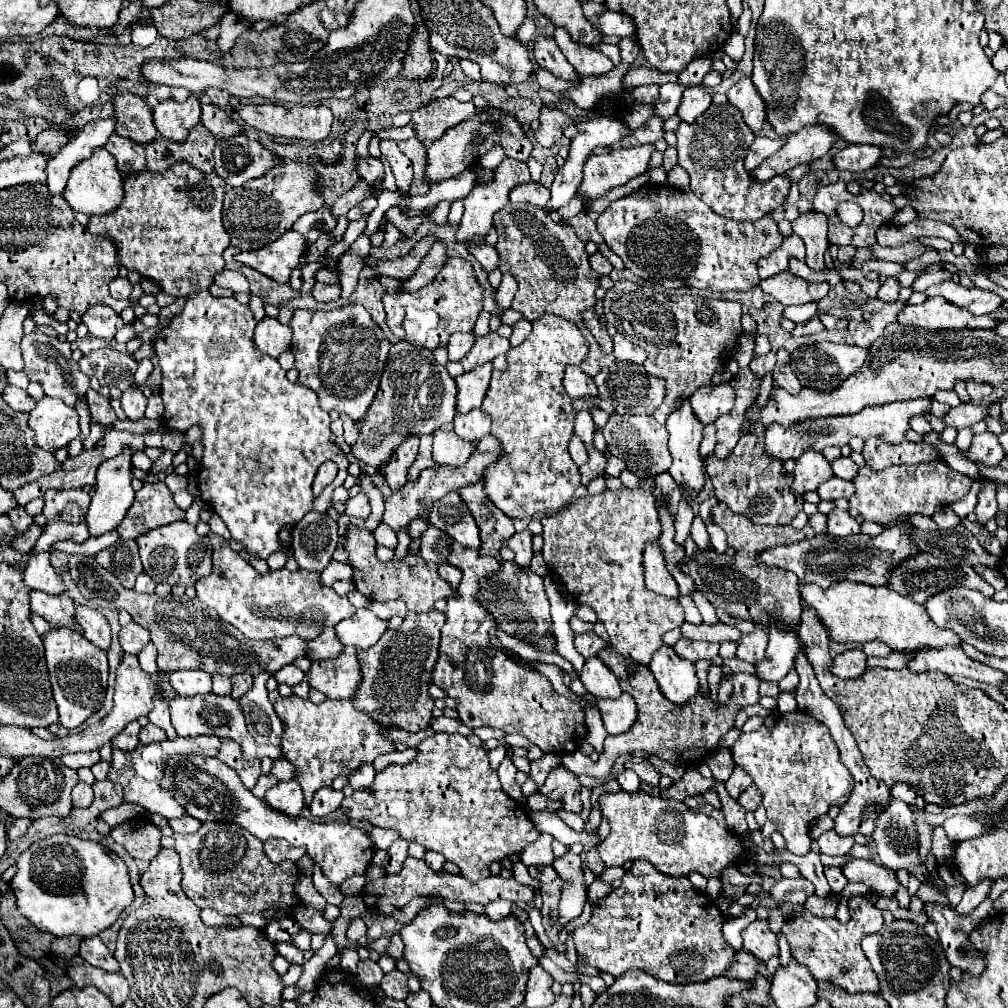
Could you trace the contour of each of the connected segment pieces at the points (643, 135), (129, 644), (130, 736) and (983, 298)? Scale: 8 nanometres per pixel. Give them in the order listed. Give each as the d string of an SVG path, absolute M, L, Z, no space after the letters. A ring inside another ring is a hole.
M654 115L650 117L640 129L632 131L632 137L626 137L624 141L616 143L618 147L626 147L626 145L644 145L644 143L656 143L664 137L664 121L662 117Z
M130 621L126 627L120 629L118 639L126 653L140 653L144 645L150 641L150 633L142 625L136 625L134 621Z
M132 721L128 723L114 739L112 739L112 745L122 749L122 751L132 751L140 741L138 741L138 735L140 735L140 723L138 721Z
M946 281L946 283L940 283L940 285L934 285L926 291L928 297L934 297L934 295L942 295L944 299L948 299L950 303L958 305L958 307L966 307L970 309L974 315L984 315L984 313L990 313L998 307L1002 307L1004 299L998 297L996 293L990 293L990 291L984 291L984 289L978 289L978 287L972 287L972 289L966 289L962 287L960 283L954 283L954 281Z

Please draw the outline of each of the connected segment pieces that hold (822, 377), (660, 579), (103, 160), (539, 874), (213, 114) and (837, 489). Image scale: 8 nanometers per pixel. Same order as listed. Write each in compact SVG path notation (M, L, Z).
M824 341L824 343L798 347L792 353L790 367L802 385L814 387L820 391L830 391L830 389L838 387L848 375L856 373L856 369L860 369L860 365L864 365L864 361L866 361L866 349L856 347L856 345L838 345L838 343Z
M654 539L652 543L646 545L644 551L644 577L646 577L646 587L658 595L664 595L668 599L674 599L680 595L676 581L670 577L664 557L660 553L658 541Z
M104 147L94 149L88 159L84 159L78 165L72 167L72 173L70 173L66 189L64 189L64 199L70 203L70 207L74 211L82 211L86 215L110 213L112 209L116 209L120 205L122 195L124 195L124 191L122 191L122 175L116 169L114 157Z
M532 865L532 867L528 867L528 871L540 883L550 883L550 881L554 881L558 877L558 873L550 865Z
M204 103L202 105L202 119L200 121L218 139L242 133L242 125L238 125L236 121L232 121L232 117L230 117L228 111L224 111L224 109L220 109L220 107L212 105L212 103Z
M832 477L832 479L828 479L826 483L822 483L822 485L818 487L820 499L826 499L826 501L834 501L834 499L838 499L838 497L850 499L852 493L854 493L852 481L844 481L844 479L838 479L838 477Z

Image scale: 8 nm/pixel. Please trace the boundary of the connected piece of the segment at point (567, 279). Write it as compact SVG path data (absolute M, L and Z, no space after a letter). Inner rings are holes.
M508 203L504 209L496 211L494 227L498 231L498 253L500 253L500 271L512 273L518 281L518 293L512 301L512 309L520 311L524 319L533 322L545 313L564 317L566 321L576 323L576 327L586 335L590 347L588 357L582 361L582 371L590 377L598 375L602 367L614 363L613 353L604 355L594 341L594 337L582 320L582 313L594 307L596 297L594 291L598 287L598 273L592 271L588 263L588 253L584 243L576 237L572 227L562 223L554 223L546 209L528 203Z

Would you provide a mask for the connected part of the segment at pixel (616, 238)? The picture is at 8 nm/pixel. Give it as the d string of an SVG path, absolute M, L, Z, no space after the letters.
M644 185L636 193L612 201L608 209L598 217L598 231L604 241L612 247L624 265L640 279L650 283L660 283L668 289L678 289L682 285L712 289L712 291L748 291L760 283L756 263L762 257L774 253L784 237L778 231L776 221L766 213L760 221L744 223L720 217L704 201L700 201L692 191L682 191L670 185Z

